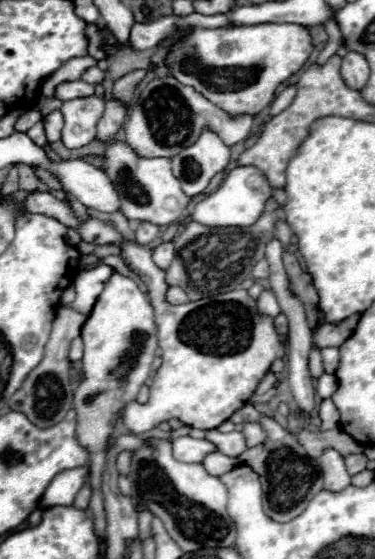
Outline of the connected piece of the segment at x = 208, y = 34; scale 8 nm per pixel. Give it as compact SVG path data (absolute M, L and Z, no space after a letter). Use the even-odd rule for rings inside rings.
M294 23L192 29L172 45L168 67L170 75L174 75L180 83L192 85L226 113L256 115L270 105L278 85L292 77L306 63L312 49L314 45L310 29ZM254 67L258 69L256 79Z

